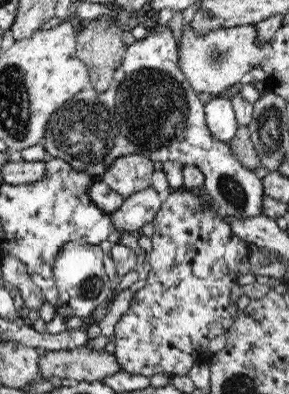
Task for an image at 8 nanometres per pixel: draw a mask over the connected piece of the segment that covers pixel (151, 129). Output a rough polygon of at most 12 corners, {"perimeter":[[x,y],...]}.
{"perimeter":[[168,27],[127,47],[40,142],[96,180],[116,158],[195,165],[232,218],[262,180],[211,134]]}

